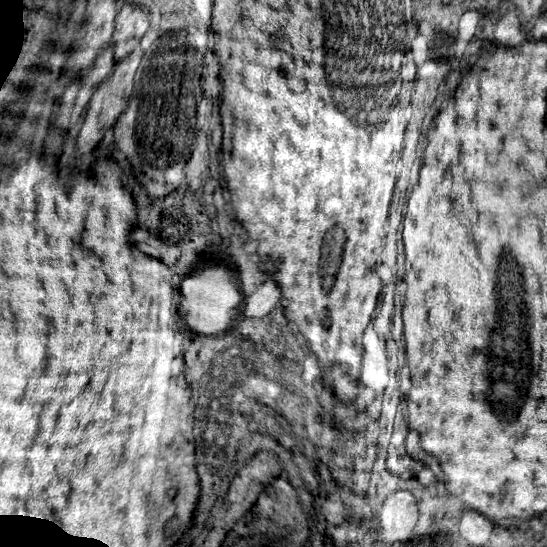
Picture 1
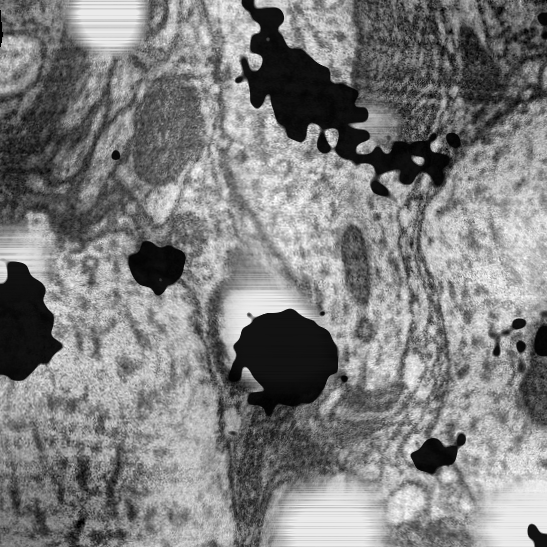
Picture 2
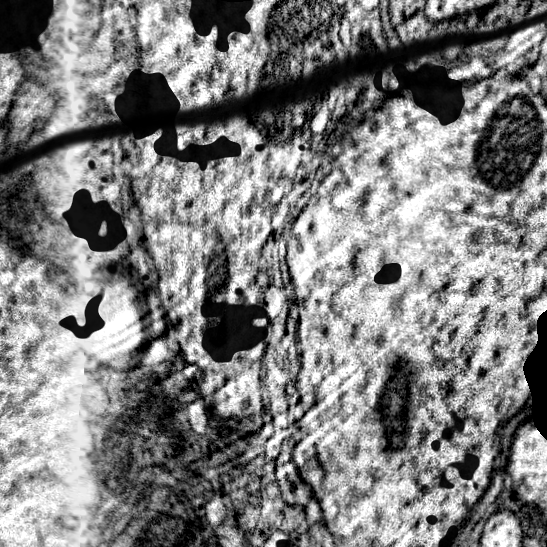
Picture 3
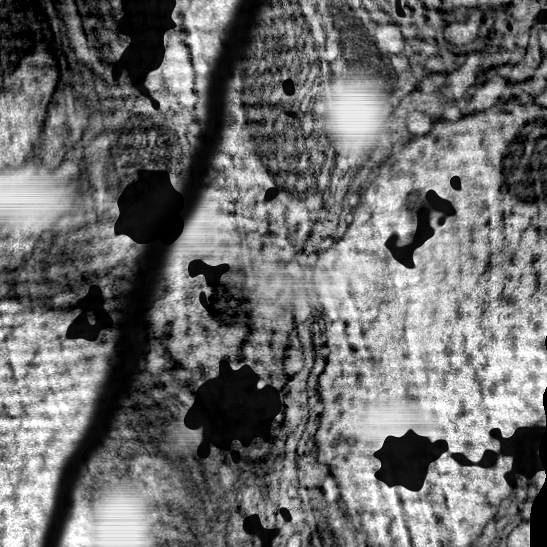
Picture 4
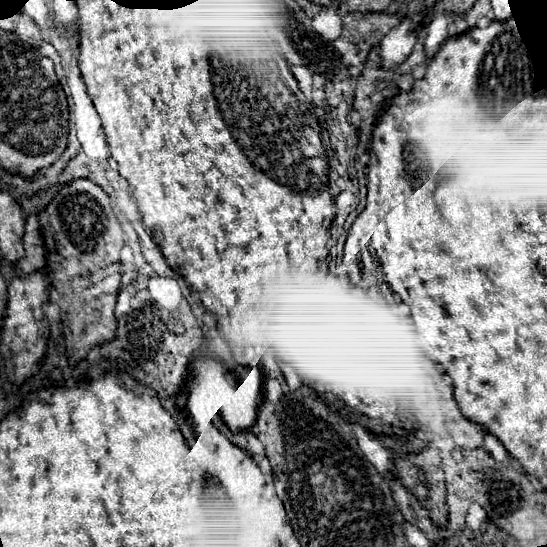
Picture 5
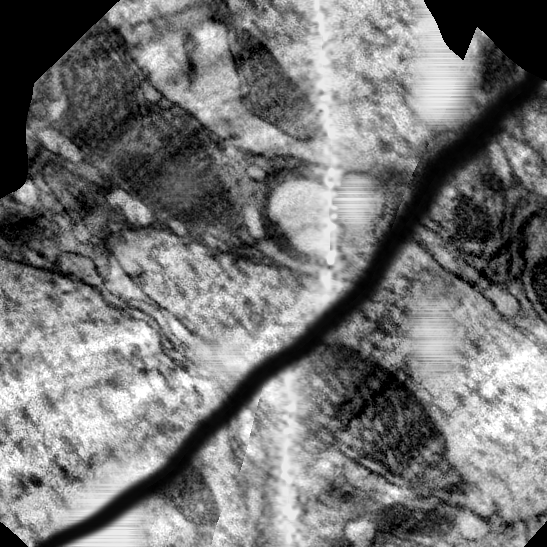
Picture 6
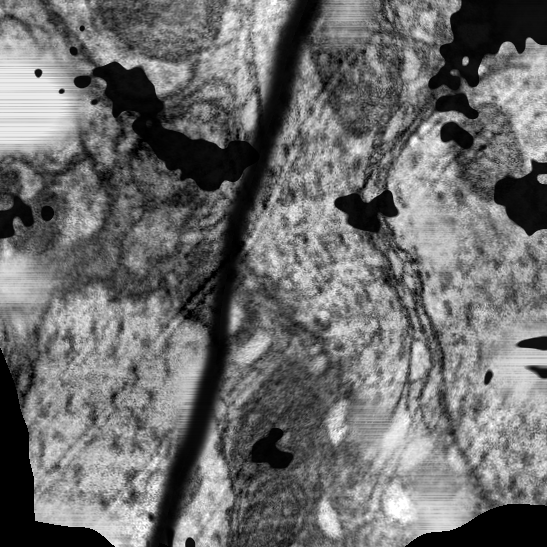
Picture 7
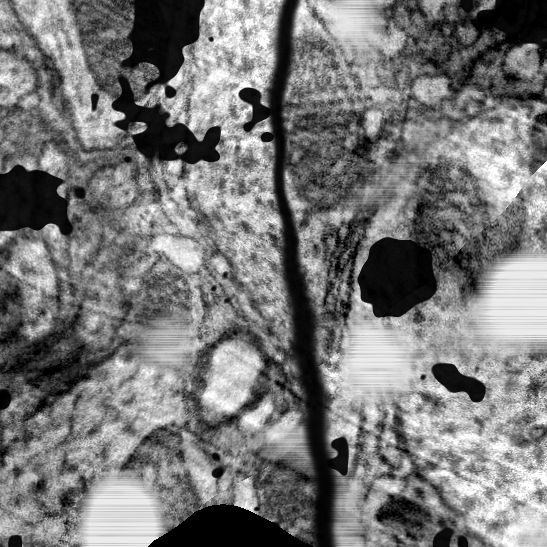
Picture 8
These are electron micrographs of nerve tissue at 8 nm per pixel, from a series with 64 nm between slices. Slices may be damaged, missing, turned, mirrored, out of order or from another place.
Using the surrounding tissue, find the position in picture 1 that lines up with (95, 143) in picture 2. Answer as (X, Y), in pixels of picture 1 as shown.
(90, 105)

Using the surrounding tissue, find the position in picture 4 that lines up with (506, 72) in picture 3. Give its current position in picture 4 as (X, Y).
(531, 88)

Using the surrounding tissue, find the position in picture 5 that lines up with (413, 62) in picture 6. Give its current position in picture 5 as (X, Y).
(48, 470)

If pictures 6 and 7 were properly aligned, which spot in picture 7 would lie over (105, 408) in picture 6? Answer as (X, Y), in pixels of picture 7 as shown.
(506, 268)

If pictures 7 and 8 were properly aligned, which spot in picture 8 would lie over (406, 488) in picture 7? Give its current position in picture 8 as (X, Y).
(382, 516)

